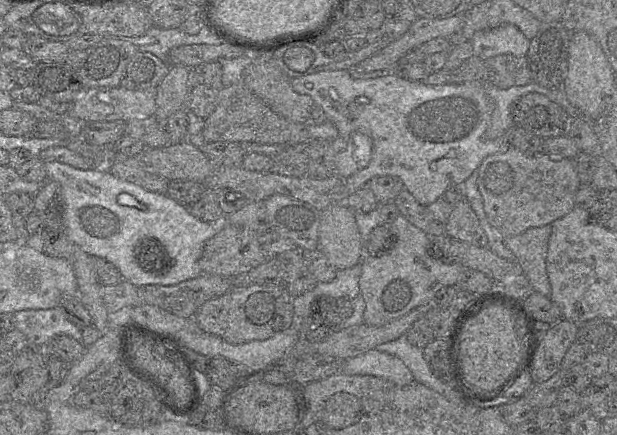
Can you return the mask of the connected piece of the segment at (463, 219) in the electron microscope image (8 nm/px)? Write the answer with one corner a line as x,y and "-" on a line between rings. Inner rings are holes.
465,199
453,205
446,225
446,235
477,247
488,247
487,236

